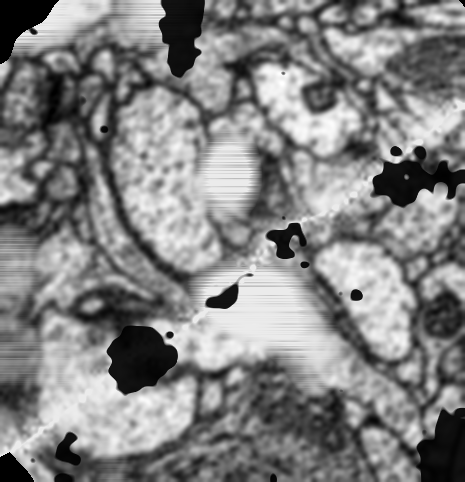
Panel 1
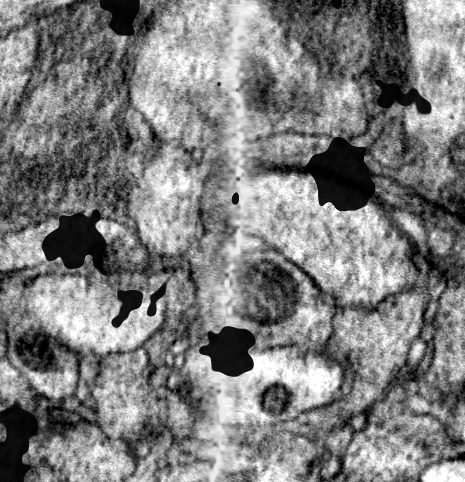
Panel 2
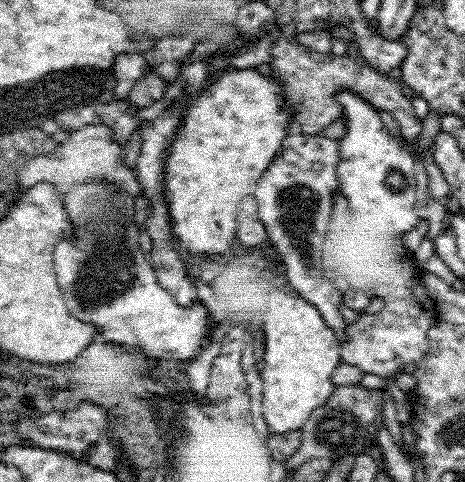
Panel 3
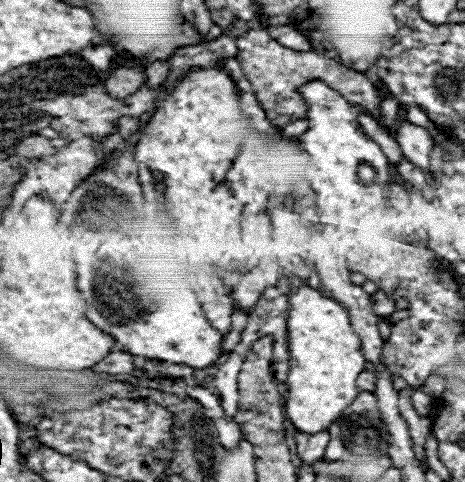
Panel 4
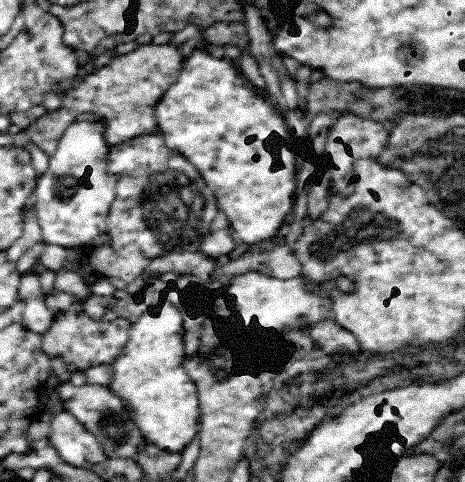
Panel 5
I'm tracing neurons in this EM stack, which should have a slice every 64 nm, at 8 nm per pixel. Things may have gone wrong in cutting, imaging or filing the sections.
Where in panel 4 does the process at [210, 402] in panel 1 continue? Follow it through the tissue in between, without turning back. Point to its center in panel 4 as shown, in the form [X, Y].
[114, 365]

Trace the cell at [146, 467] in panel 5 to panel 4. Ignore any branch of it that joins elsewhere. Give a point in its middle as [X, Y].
[311, 448]

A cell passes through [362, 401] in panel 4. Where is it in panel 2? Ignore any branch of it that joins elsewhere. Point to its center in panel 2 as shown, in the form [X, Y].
[50, 370]

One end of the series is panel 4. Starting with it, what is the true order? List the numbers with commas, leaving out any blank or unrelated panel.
4, 3, 1, 2, 5

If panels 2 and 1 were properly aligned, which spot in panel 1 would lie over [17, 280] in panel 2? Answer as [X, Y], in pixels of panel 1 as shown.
[406, 375]

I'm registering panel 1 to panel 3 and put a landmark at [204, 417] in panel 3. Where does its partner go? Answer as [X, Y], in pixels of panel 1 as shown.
[327, 392]

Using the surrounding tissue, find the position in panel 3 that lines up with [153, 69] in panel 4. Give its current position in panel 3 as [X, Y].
[182, 75]

